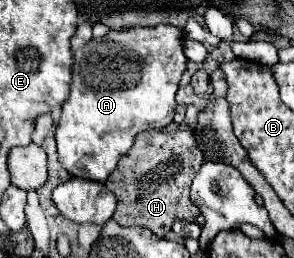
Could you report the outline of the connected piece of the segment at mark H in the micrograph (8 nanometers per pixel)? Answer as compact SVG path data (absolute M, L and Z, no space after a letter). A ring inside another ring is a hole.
M170 123L164 129L142 131L136 135L132 149L116 165L116 171L108 175L106 187L118 197L112 219L124 227L140 225L158 237L166 237L176 219L194 221L200 211L190 201L190 183L202 163L204 153L198 147L192 127L186 123Z

